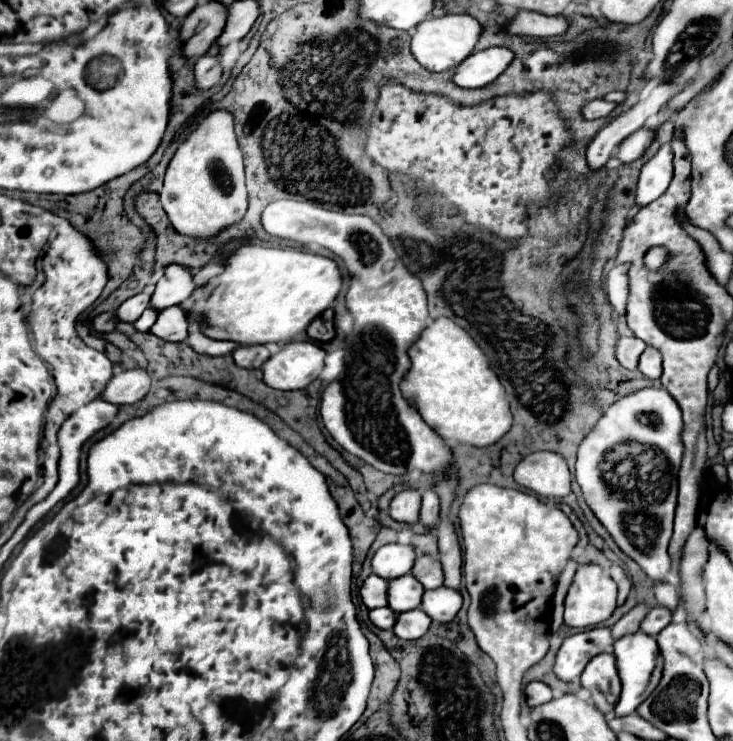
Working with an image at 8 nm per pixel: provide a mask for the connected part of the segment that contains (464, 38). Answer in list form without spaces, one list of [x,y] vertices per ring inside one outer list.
[[[442,16],[442,18],[426,18],[422,24],[418,24],[414,36],[412,36],[412,54],[414,58],[428,68],[430,72],[444,72],[450,68],[456,68],[462,60],[466,60],[474,44],[478,42],[482,34],[482,26],[472,16]]]

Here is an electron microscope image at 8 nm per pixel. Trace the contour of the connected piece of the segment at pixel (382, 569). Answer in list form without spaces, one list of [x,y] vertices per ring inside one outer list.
[[[386,544],[376,550],[372,558],[374,574],[378,574],[384,580],[392,580],[398,576],[404,576],[410,572],[416,558],[416,550],[412,546],[400,546],[400,544]]]

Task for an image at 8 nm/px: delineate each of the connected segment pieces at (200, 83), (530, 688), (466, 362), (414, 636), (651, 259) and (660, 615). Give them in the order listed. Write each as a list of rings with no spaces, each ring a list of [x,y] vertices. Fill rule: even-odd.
[[[204,54],[202,58],[198,58],[196,66],[194,66],[194,74],[196,74],[196,90],[204,92],[204,90],[214,88],[222,76],[218,56],[206,56]]]
[[[530,682],[524,692],[526,692],[526,704],[530,708],[540,706],[540,704],[546,704],[546,702],[552,700],[552,690],[544,682]]]
[[[448,318],[434,320],[410,346],[410,368],[406,376],[402,378],[402,396],[418,410],[422,420],[444,440],[458,440],[470,446],[490,446],[498,442],[512,426],[512,412],[510,404],[506,400],[504,388],[494,374],[494,370],[488,364],[486,354],[478,348],[478,344],[470,338],[466,330],[462,330],[458,324],[454,324]]]
[[[418,608],[412,610],[412,612],[400,612],[392,632],[402,640],[418,640],[428,632],[430,622],[432,622],[430,616],[426,616]]]
[[[653,247],[646,252],[644,256],[644,264],[648,266],[648,270],[656,270],[656,268],[662,268],[662,262],[666,264],[666,260],[669,259],[669,253],[664,247]]]
[[[652,606],[648,616],[642,620],[640,624],[640,630],[650,634],[650,636],[656,636],[662,628],[666,628],[668,624],[672,622],[672,612],[664,606]]]

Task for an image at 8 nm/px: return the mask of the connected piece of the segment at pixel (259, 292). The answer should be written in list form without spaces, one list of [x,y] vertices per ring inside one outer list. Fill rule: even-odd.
[[[244,244],[238,246],[224,262],[224,272],[210,278],[204,286],[206,296],[194,300],[186,300],[180,304],[184,308],[188,322],[196,324],[204,336],[210,336],[212,340],[232,340],[236,344],[268,344],[268,342],[290,342],[296,334],[304,332],[306,326],[322,314],[338,296],[342,288],[342,278],[338,272],[338,266],[334,260],[308,254],[302,250],[294,248],[264,248],[264,246],[254,246],[254,244]],[[210,284],[218,286],[210,294]]]

